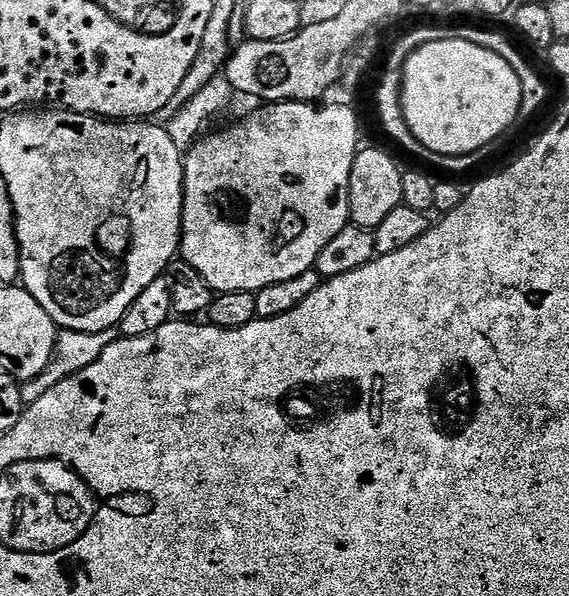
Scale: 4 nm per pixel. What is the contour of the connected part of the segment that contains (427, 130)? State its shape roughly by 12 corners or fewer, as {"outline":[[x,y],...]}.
{"outline":[[444,37],[403,62],[403,116],[474,156],[520,118],[505,57]]}

